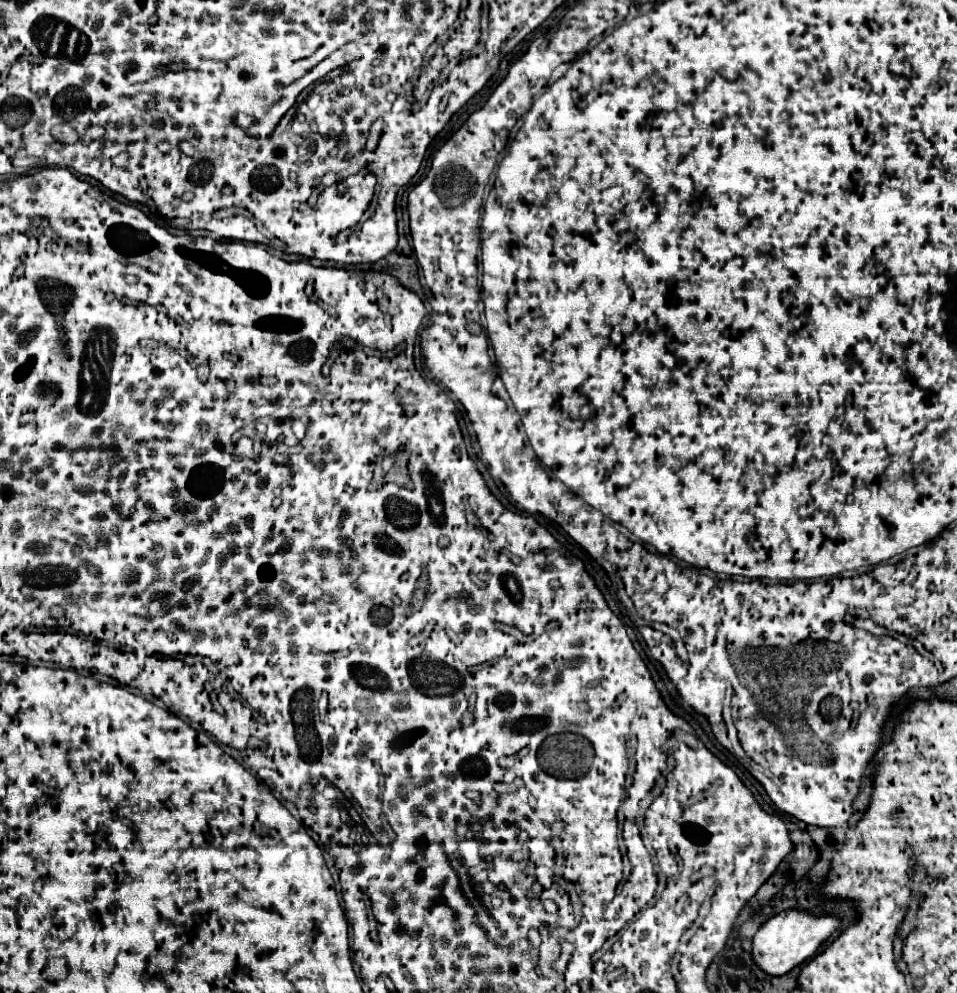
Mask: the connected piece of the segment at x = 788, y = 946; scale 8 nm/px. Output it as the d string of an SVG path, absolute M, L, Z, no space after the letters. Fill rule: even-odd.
M782 911L776 917L768 919L752 937L752 959L754 963L772 977L782 977L806 959L810 959L818 947L840 927L836 917L828 915L808 915L804 911Z

